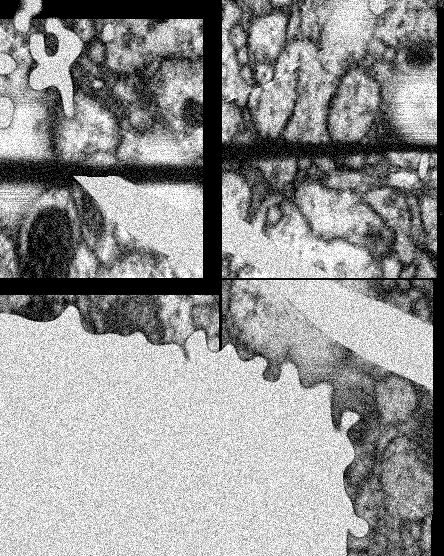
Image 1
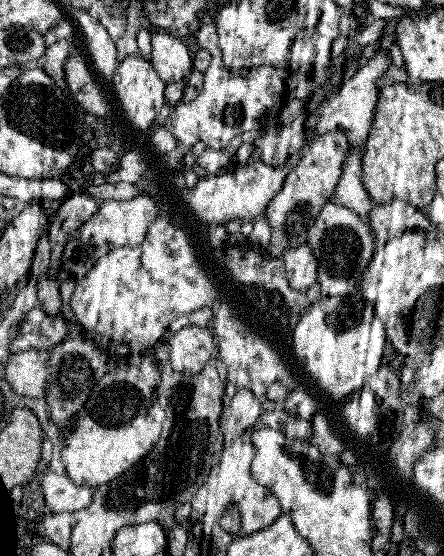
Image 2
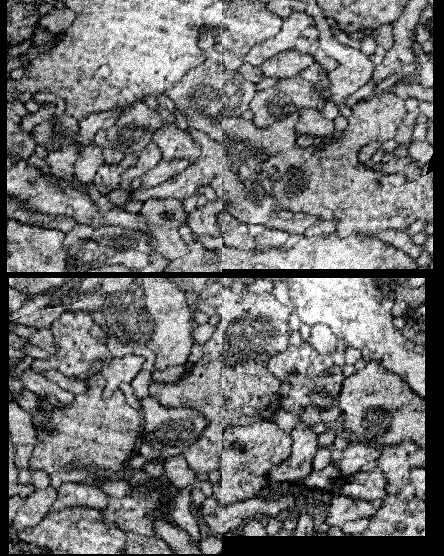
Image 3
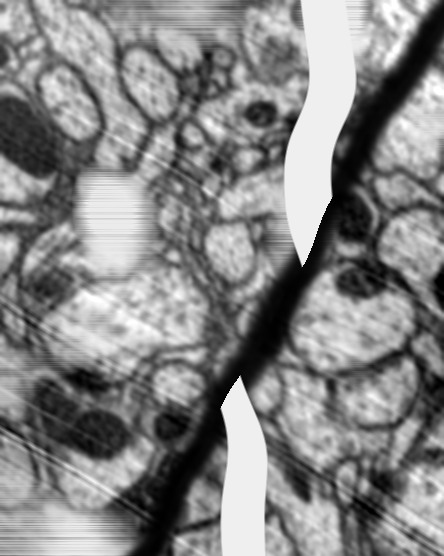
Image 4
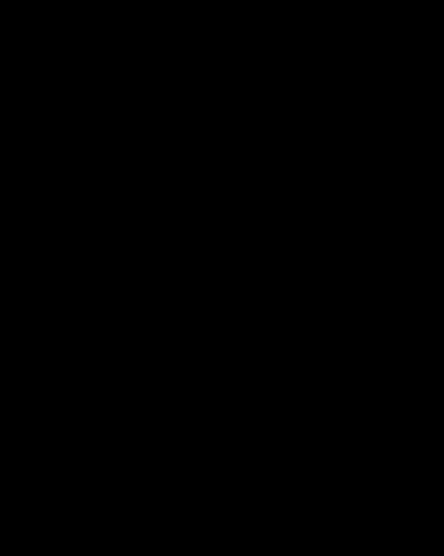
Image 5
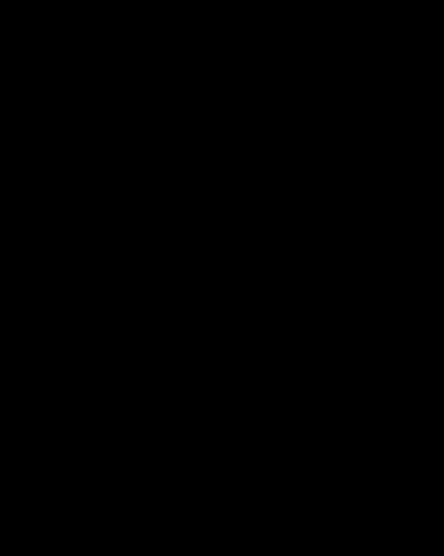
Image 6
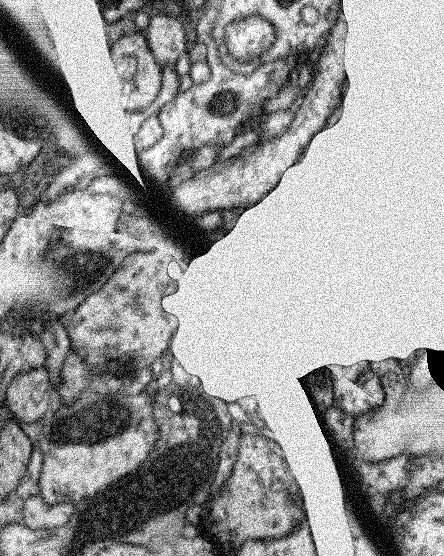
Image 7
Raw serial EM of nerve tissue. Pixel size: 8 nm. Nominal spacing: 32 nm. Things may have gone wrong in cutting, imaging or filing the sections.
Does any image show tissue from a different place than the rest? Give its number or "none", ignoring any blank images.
3

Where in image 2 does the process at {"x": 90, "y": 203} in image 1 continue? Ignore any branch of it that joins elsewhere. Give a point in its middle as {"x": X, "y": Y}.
{"x": 308, "y": 187}

